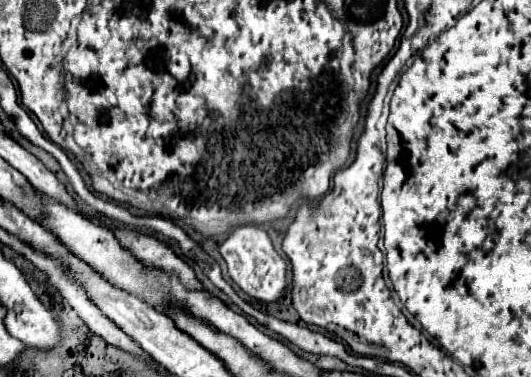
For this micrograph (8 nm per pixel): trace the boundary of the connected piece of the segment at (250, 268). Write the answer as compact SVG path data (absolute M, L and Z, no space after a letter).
M241 226L235 228L229 238L219 248L223 260L227 262L227 270L231 280L251 298L261 302L279 302L285 296L285 290L289 286L287 280L287 264L285 260L275 252L271 238L261 226Z

